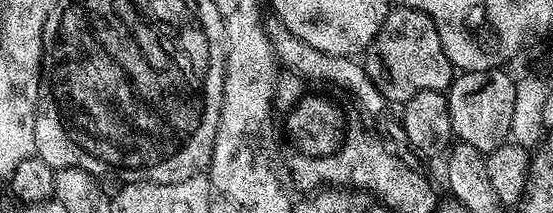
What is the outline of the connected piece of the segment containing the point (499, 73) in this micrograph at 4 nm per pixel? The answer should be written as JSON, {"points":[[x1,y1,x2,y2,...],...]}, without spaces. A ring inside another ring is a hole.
{"points":[[504,69,466,70,458,73,449,84,447,97,454,135,464,145,488,156,507,142,511,135,511,116,515,116,517,82]]}

